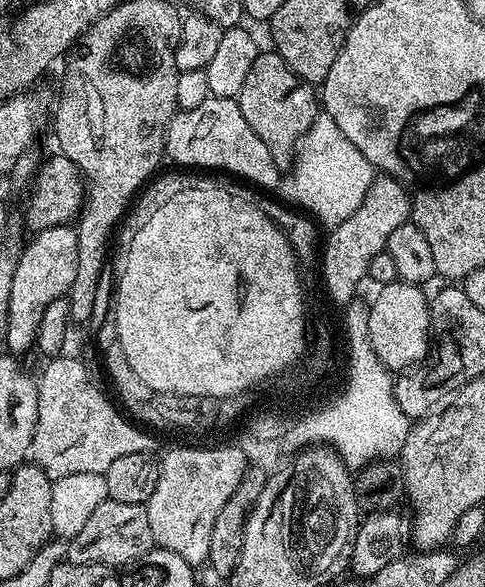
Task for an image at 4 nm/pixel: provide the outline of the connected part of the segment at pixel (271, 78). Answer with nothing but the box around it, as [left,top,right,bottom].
[237,51,317,167]

